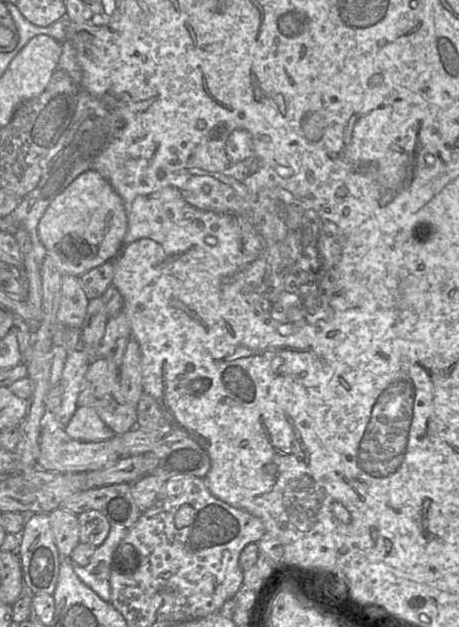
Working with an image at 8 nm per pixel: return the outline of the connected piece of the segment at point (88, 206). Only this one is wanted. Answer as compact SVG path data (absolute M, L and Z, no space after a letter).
M93 168L80 174L49 205L38 224L38 236L54 267L62 275L80 277L89 270L113 261L127 232L127 214L122 199L110 183Z

